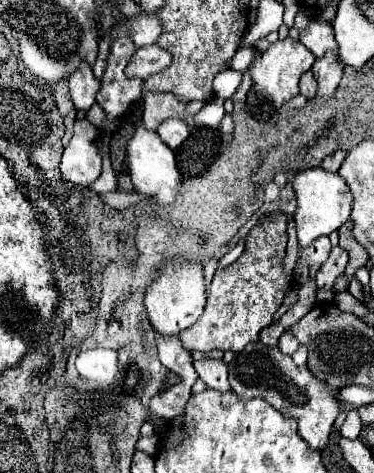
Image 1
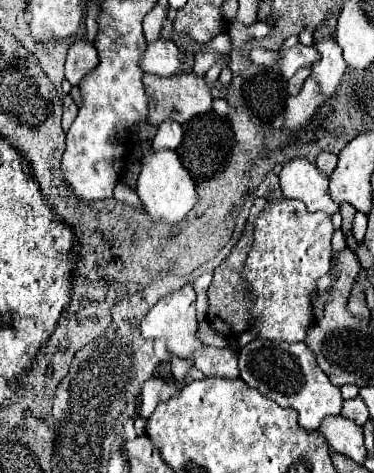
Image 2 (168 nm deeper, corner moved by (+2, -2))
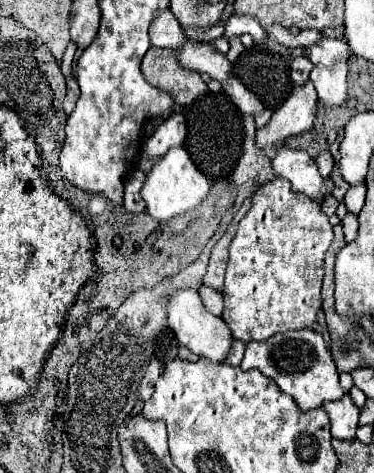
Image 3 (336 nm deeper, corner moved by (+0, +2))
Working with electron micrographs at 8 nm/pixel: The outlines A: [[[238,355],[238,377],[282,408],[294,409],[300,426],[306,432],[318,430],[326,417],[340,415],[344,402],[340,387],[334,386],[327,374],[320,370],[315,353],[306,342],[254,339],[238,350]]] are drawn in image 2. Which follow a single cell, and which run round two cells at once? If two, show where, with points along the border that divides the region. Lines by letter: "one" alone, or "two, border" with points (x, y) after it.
A: one

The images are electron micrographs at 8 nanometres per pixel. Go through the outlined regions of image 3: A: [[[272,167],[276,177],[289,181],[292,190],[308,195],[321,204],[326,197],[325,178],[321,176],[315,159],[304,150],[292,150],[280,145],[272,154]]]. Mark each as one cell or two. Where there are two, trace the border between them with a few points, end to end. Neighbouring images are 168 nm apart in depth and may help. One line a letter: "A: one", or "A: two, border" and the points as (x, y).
A: one

